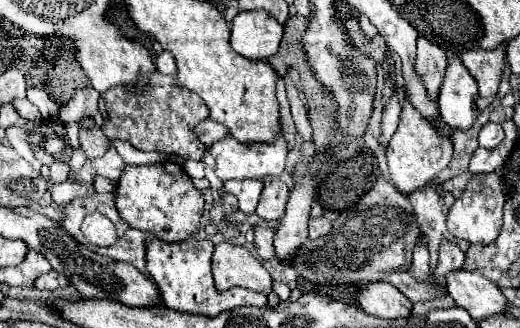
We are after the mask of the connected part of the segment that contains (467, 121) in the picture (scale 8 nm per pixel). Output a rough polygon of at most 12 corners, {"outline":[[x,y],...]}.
{"outline":[[450,57],[438,93],[444,121],[470,129],[478,87],[460,57]]}

